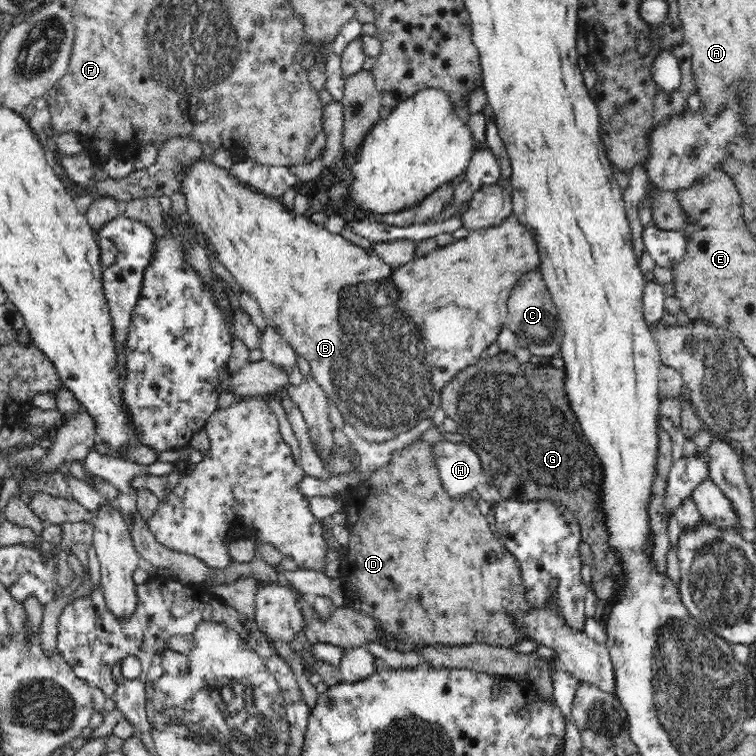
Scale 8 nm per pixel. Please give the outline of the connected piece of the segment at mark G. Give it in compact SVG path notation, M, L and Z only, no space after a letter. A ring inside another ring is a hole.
M512 353L489 357L484 354L476 366L464 368L454 380L441 391L441 408L446 416L457 422L457 437L470 445L480 457L484 481L495 486L502 499L519 501L545 500L568 508L580 523L583 541L593 552L590 590L600 600L612 598L618 586L614 576L620 572L619 555L610 543L610 531L605 525L604 515L599 508L599 492L603 479L603 465L587 436L582 434L581 424L575 415L569 398L564 398L562 370L556 364L522 363Z

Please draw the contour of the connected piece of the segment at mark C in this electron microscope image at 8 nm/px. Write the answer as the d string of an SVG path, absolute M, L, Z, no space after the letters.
M538 270L525 273L514 285L507 301L506 326L516 335L517 343L534 356L551 358L559 354L564 329L546 283Z

